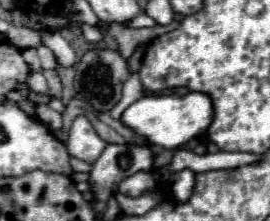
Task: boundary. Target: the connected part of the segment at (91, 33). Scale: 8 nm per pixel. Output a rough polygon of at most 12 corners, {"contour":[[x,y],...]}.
{"contour":[[83,27],[83,37],[85,41],[97,45],[103,41],[103,31],[91,27]]}

